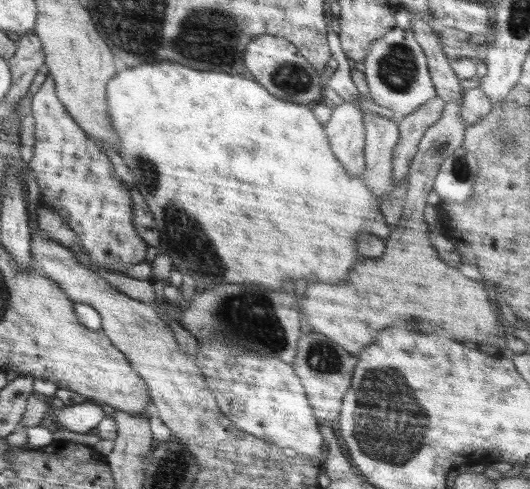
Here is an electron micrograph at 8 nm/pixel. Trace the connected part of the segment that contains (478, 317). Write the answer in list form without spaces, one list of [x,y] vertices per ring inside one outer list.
[[[447,102],[441,117],[423,134],[408,169],[409,181],[407,193],[402,198],[402,216],[398,228],[393,231],[391,229],[390,236],[385,241],[383,259],[365,259],[355,263],[351,267],[353,271],[349,273],[347,285],[311,283],[305,289],[305,297],[299,299],[299,313],[307,317],[307,323],[313,327],[313,331],[333,337],[333,341],[337,341],[353,355],[361,353],[363,347],[373,343],[377,333],[385,329],[383,325],[391,327],[399,319],[399,295],[403,317],[401,321],[429,321],[431,327],[435,325],[443,331],[449,331],[459,341],[497,341],[505,333],[497,323],[497,313],[489,305],[485,287],[477,281],[467,279],[459,273],[459,269],[455,271],[455,268],[439,259],[437,250],[429,240],[428,224],[424,221],[427,195],[440,165],[464,142],[466,123],[460,109],[461,105],[457,102]]]

